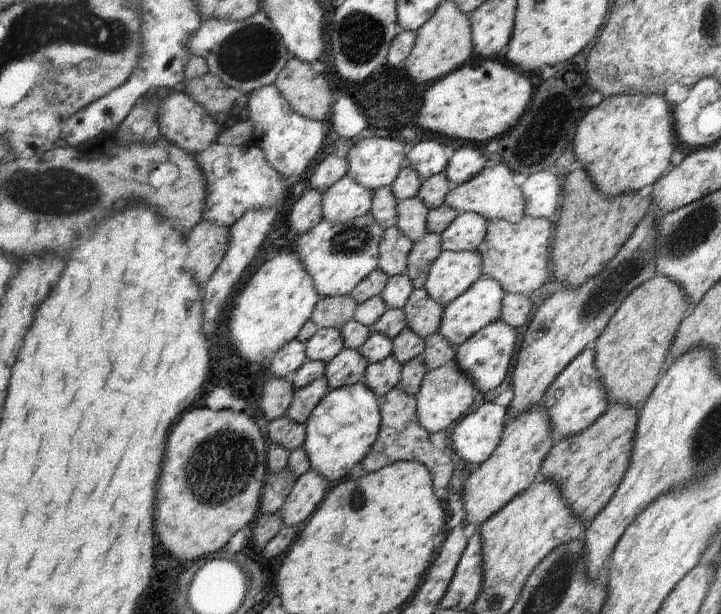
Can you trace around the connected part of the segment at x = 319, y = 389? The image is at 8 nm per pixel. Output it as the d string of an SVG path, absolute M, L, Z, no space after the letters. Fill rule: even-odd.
M324 377L312 381L309 385L295 390L286 416L295 423L305 424L313 408L330 392Z

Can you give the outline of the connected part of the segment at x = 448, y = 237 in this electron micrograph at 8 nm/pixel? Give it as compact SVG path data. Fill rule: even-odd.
M475 212L460 213L440 235L444 251L476 251L489 221Z

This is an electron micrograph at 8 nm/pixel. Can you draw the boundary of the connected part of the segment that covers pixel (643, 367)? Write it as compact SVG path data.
M658 275L643 282L626 296L602 334L592 344L595 367L609 404L622 403L640 411L668 367L671 342L689 311L683 288Z

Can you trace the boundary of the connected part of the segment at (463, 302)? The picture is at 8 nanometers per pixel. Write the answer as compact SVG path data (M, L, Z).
M482 276L470 288L466 289L456 300L444 306L444 312L438 332L452 345L464 344L466 339L474 336L481 328L501 318L504 289L493 278Z

